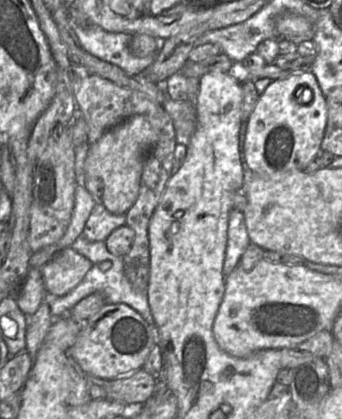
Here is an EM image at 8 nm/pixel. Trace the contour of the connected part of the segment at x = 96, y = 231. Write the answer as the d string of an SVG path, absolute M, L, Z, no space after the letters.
M97 200L81 236L86 240L105 241L113 230L126 224L126 214L112 214Z

